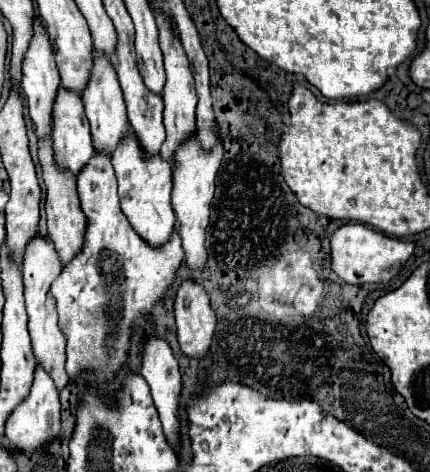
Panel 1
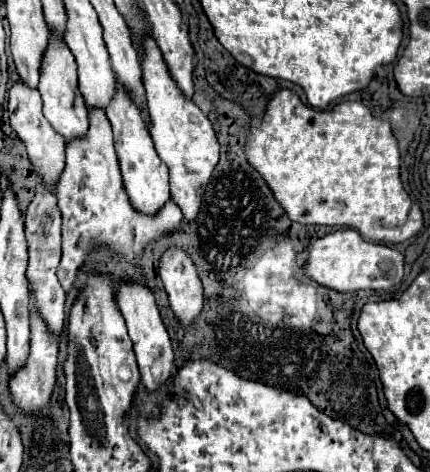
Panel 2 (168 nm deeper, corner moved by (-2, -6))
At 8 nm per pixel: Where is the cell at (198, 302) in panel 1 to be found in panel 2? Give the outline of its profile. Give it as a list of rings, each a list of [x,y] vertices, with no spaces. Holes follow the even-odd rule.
[[[169,247],[159,259],[159,277],[173,313],[183,325],[195,321],[203,307],[203,285],[191,257],[181,247]]]

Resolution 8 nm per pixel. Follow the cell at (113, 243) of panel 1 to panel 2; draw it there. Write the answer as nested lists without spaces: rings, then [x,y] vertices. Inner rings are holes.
[[[89,107],[87,135],[81,139],[71,139],[65,153],[67,163],[57,183],[57,199],[63,213],[63,255],[57,267],[57,279],[61,287],[69,291],[93,243],[107,245],[113,255],[125,255],[129,263],[139,263],[143,247],[159,235],[175,233],[183,219],[183,213],[173,199],[169,199],[155,215],[143,215],[135,207],[131,207],[113,147],[111,123],[103,109]]]

